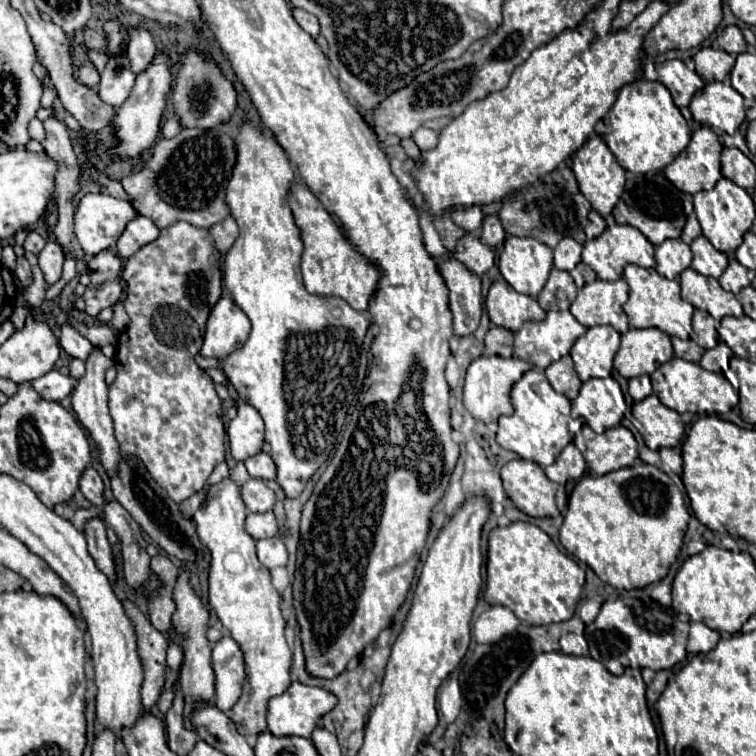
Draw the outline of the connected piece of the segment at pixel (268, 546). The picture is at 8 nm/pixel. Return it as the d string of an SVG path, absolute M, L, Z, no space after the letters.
M279 538L257 540L257 556L261 564L269 570L277 566L287 566L287 548Z

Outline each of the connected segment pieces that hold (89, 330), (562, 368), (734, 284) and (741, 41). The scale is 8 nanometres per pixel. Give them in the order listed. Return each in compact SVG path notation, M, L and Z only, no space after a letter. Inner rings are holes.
M81 324L77 330L79 330L85 338L89 338L92 345L100 346L100 348L117 342L115 332L111 330L111 326L108 324L97 326L85 326L85 324Z
M563 356L561 360L553 362L549 368L545 368L545 376L551 382L551 386L573 400L581 390L581 380L577 378L577 372L573 368L571 356Z
M731 256L727 270L725 270L723 276L719 278L719 284L723 286L723 290L729 290L729 292L733 292L733 294L739 294L741 288L751 286L753 278L755 278L755 272L749 270L749 268L745 268L745 266L741 266L741 264Z
M727 26L727 28L717 36L715 46L717 46L719 50L725 50L725 52L733 54L733 56L747 52L747 42L745 42L745 38L743 38L743 34L741 34L741 30L739 30L737 26Z

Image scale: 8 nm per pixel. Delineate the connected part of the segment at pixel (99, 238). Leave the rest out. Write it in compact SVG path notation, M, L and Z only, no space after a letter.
M91 192L85 194L75 210L75 238L81 246L81 250L89 256L99 254L101 250L107 250L113 242L117 242L117 238L121 236L121 232L125 230L125 224L135 216L135 208L125 202L125 200L117 200L109 194L103 192Z

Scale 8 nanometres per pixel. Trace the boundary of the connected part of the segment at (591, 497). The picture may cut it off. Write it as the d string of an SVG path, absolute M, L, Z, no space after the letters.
M637 460L633 466L627 466L627 468L621 468L621 470L615 470L615 472L609 472L605 476L583 476L579 480L579 484L573 488L573 492L569 495L568 510L565 515L565 522L561 526L561 532L559 532L559 540L561 540L561 546L573 556L577 558L579 562L587 564L605 584L611 584L615 588L625 588L625 590L633 590L633 588L645 588L647 584L653 584L653 582L659 582L667 576L671 564L677 560L679 552L681 552L681 546L683 546L683 536L685 536L685 530L687 530L687 522L689 522L689 510L687 510L687 504L685 504L685 498L681 494L681 490L673 484L673 480L661 472L659 468L651 466L651 464L645 464L641 460Z

